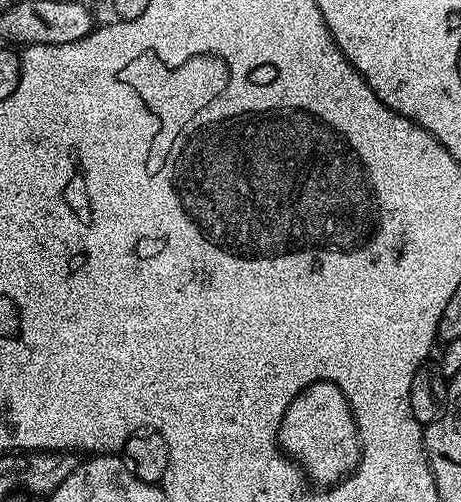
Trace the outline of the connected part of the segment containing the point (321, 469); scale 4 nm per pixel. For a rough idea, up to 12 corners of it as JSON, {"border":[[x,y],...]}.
{"border":[[310,383],[279,445],[312,484],[347,478],[359,426],[336,383]]}

